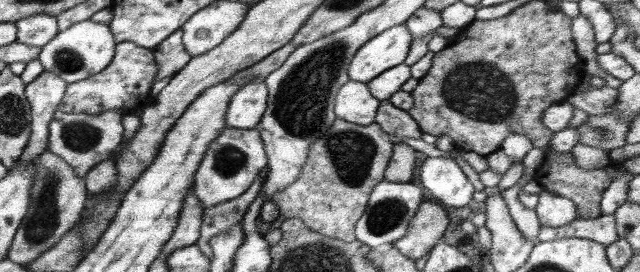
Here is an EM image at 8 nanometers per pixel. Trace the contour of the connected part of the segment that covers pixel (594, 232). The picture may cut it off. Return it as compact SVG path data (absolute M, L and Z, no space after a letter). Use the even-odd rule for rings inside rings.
M614 214L606 215L594 219L578 219L563 225L562 227L546 227L542 225L538 234L540 242L550 241L553 239L562 239L577 237L582 239L591 239L592 241L607 246L614 243L619 237L615 228L616 220Z

